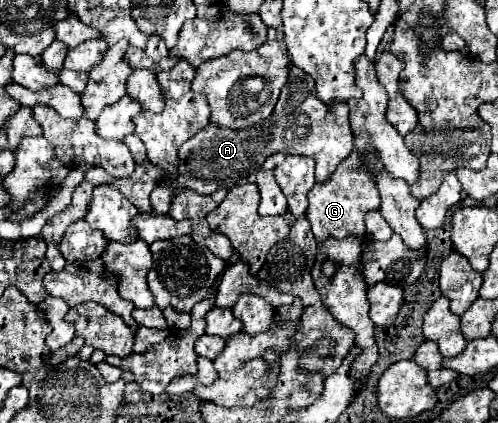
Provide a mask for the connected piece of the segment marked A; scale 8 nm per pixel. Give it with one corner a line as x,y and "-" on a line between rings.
290,64
288,82
280,92
274,114
266,122
266,126
230,130
208,124
194,138
180,146
180,174
170,186
160,186
152,190
150,212
166,214
172,196
170,188
176,186
186,186
200,194
212,194
218,188
230,190
232,186
236,186
236,182
244,182
256,168
264,164
268,156
276,152
312,156
316,160
316,182
326,182
336,170
336,166
352,152
352,142
354,134
348,122
348,106
342,102
336,102
336,106
324,106
324,102
316,98
316,86
312,82
312,76
304,74
298,66

